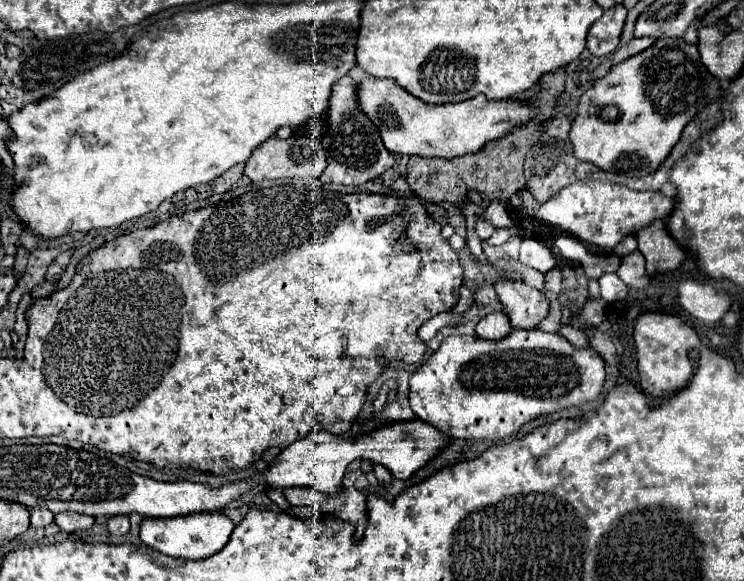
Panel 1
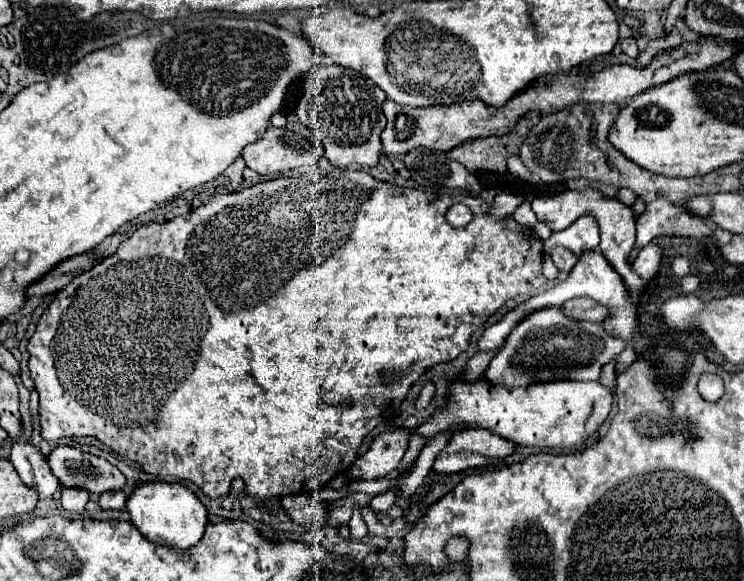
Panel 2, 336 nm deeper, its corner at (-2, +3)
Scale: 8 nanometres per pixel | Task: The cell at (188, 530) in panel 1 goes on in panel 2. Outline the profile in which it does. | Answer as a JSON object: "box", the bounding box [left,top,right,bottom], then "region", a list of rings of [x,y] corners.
{"box":[126,483,208,549],"region":[[[144,483],[128,497],[126,509],[132,517],[132,523],[148,541],[170,549],[194,547],[204,537],[208,525],[206,507],[180,483]]]}

